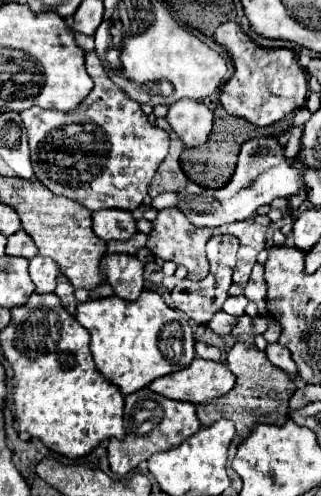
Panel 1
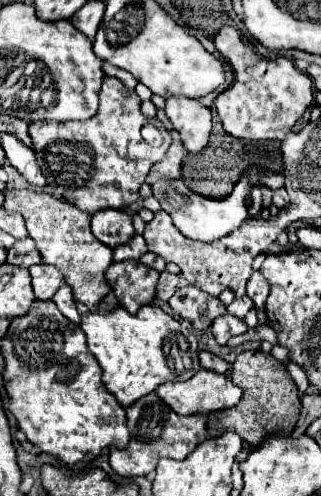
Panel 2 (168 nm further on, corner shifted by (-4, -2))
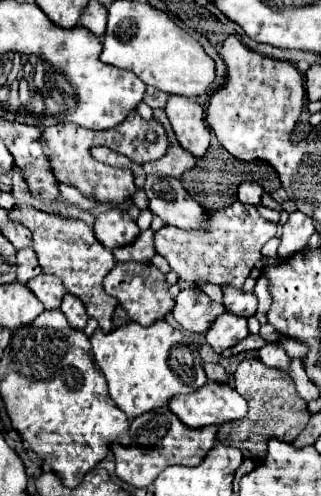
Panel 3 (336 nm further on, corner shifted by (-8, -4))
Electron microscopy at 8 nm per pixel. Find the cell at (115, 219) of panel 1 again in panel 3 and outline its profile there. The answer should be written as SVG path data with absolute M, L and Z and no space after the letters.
M118 209L100 213L94 223L96 239L110 251L132 243L132 239L136 239L138 233L140 229L136 221L126 211L118 211Z

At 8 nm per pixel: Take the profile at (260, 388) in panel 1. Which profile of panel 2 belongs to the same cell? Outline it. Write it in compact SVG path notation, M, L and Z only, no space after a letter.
M244 351L232 363L230 379L234 381L234 385L238 385L244 391L242 401L240 405L236 405L236 409L226 409L226 411L208 415L210 437L216 439L226 431L234 431L248 445L258 447L266 435L276 433L276 435L288 437L294 431L300 409L302 409L300 393L296 389L294 379L286 371L286 367L282 367L282 363L278 363L272 355L262 353L262 351Z

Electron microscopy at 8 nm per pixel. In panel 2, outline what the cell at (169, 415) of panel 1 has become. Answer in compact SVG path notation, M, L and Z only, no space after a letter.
M156 393L152 397L144 397L144 401L136 401L132 409L126 409L128 415L128 429L130 429L130 443L126 449L110 449L110 465L112 469L122 477L140 477L148 475L156 469L156 463L164 457L182 461L186 459L202 441L208 439L206 433L206 417L204 415L192 415L184 417L168 409L164 401Z

